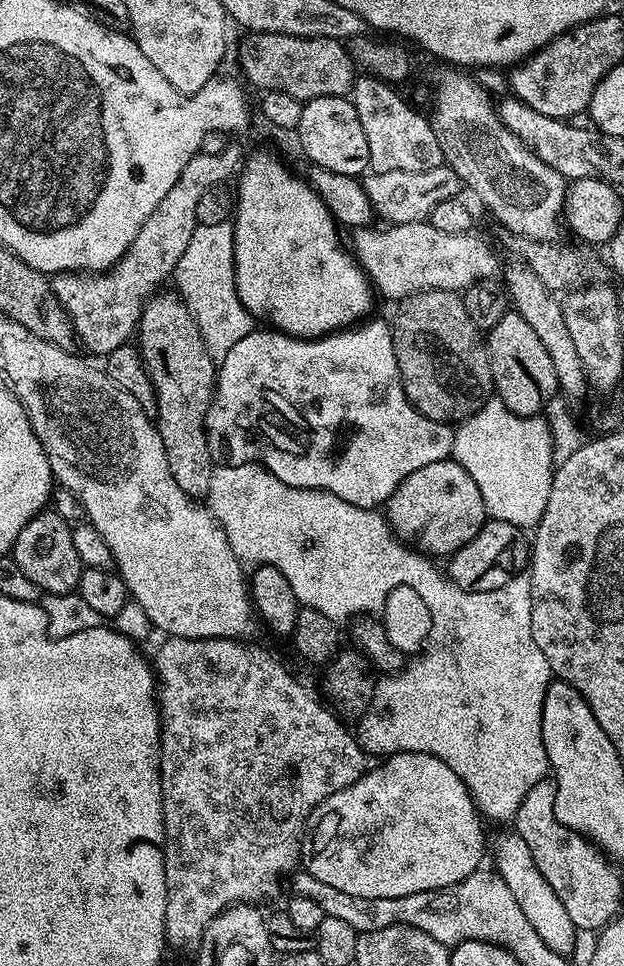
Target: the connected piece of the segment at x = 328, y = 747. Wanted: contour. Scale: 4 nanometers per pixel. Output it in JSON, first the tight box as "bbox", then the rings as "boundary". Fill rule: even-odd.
{"bbox":[154,636,366,949],"boundary":[[[168,636],[165,641],[156,652],[156,660],[154,656],[160,705],[160,785],[164,811],[164,869],[168,891],[164,935],[171,947],[173,944],[176,948],[195,949],[208,923],[222,914],[222,910],[226,910],[231,904],[259,905],[260,900],[270,899],[279,890],[280,879],[284,875],[285,879],[301,863],[300,841],[304,835],[304,821],[323,800],[330,798],[330,794],[346,790],[346,786],[364,775],[366,753],[360,747],[359,739],[353,733],[351,736],[343,728],[345,725],[327,707],[324,709],[274,657],[258,645],[248,644],[252,642],[245,642],[243,639],[226,638],[195,640]]]}

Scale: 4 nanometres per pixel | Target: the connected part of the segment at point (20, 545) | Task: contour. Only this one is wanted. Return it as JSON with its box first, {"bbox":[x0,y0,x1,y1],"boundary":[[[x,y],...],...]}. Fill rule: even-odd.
{"bbox":[11,510,85,594],"boundary":[[[45,510],[39,512],[26,526],[22,526],[22,534],[14,542],[11,550],[11,558],[18,562],[18,566],[34,581],[34,586],[40,588],[44,594],[66,594],[67,592],[76,592],[80,586],[80,575],[84,572],[85,566],[79,560],[78,552],[74,548],[74,538],[72,537],[73,525],[63,520],[56,511]]]}

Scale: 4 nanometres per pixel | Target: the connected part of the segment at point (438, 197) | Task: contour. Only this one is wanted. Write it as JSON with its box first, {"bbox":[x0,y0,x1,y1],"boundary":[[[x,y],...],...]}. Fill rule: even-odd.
{"bbox":[362,163,462,225],"boundary":[[[442,163],[434,170],[390,170],[389,172],[372,172],[363,177],[362,183],[372,203],[373,213],[389,225],[409,224],[419,220],[427,221],[428,216],[446,198],[461,195],[462,185],[458,174]]]}

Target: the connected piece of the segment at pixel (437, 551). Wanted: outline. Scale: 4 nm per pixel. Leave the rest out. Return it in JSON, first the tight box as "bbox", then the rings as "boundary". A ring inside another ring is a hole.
{"bbox":[386,458,486,558],"boundary":[[[454,458],[442,462],[430,462],[422,470],[414,470],[394,490],[386,505],[386,519],[393,532],[417,552],[433,558],[451,557],[478,530],[482,530],[486,519],[482,494],[474,478]]]}

